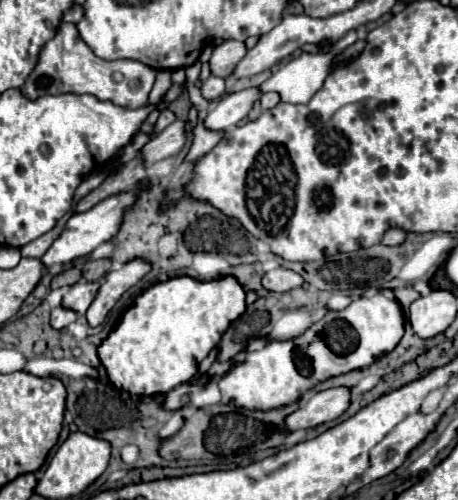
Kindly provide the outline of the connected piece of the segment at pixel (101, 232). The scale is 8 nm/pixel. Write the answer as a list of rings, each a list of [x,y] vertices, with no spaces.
[[[134,190],[130,192],[124,192],[124,194],[116,194],[116,196],[110,196],[106,200],[102,200],[100,204],[96,204],[94,208],[82,212],[82,214],[72,214],[70,220],[66,222],[64,230],[60,232],[60,236],[52,242],[52,246],[46,250],[46,254],[40,258],[42,266],[48,270],[52,268],[54,264],[70,264],[72,260],[76,258],[82,258],[82,256],[88,256],[94,248],[98,248],[102,242],[108,242],[116,232],[118,232],[118,226],[122,222],[122,216],[124,216],[124,210],[130,208],[134,204],[136,196],[134,196]]]

